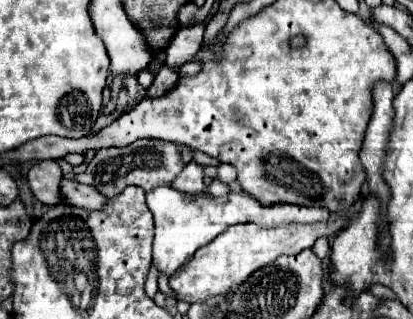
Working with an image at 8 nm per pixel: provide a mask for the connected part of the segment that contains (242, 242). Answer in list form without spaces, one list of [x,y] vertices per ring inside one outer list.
[[[339,213],[333,223],[311,223],[311,225],[301,225],[301,223],[285,223],[283,227],[277,229],[261,229],[257,225],[235,225],[229,227],[223,235],[213,239],[207,247],[201,247],[195,257],[183,265],[181,271],[171,275],[169,285],[177,293],[177,299],[195,303],[195,301],[205,301],[213,295],[223,295],[231,291],[231,287],[243,283],[247,277],[251,277],[257,269],[269,265],[281,255],[297,255],[303,249],[313,247],[313,243],[319,237],[331,237],[337,235],[349,217],[345,213]]]

